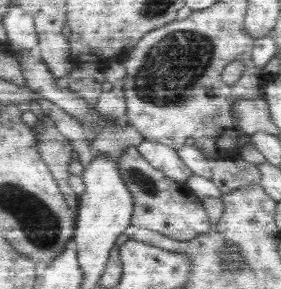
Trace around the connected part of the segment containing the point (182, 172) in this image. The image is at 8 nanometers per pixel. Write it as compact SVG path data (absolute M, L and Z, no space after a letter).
M143 140L136 148L139 153L155 168L167 177L187 184L194 177L194 172L179 159L177 150L156 141Z

